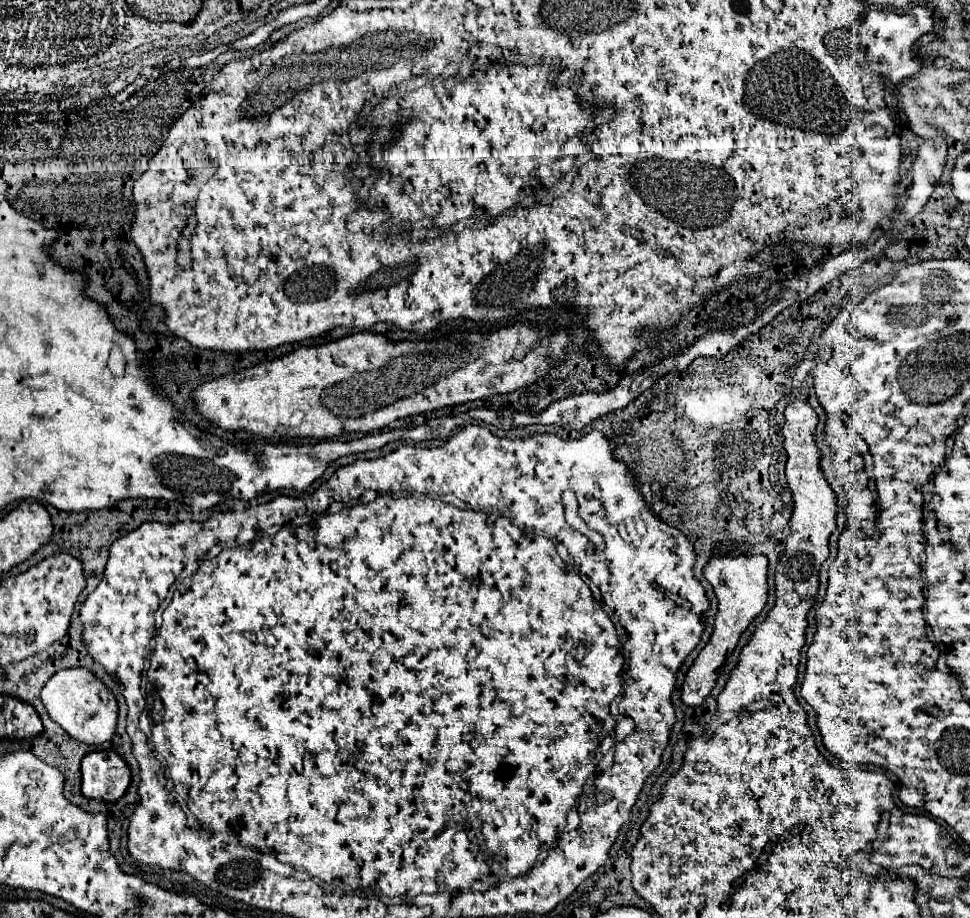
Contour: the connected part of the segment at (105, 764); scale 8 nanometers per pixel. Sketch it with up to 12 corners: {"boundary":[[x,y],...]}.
{"boundary":[[116,752],[82,758],[82,796],[116,802],[130,770]]}

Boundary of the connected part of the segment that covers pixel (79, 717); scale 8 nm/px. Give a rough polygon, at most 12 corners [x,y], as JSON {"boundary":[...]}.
{"boundary":[[86,668],[42,688],[50,718],[84,744],[116,730],[114,694]]}

